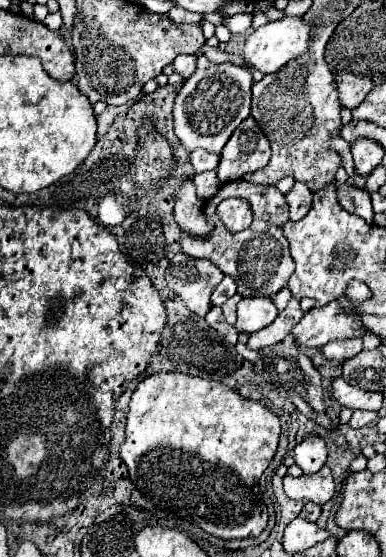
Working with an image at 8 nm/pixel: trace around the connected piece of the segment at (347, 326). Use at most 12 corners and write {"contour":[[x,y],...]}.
{"contour":[[346,298],[312,308],[294,326],[298,344],[322,348],[364,336]]}

